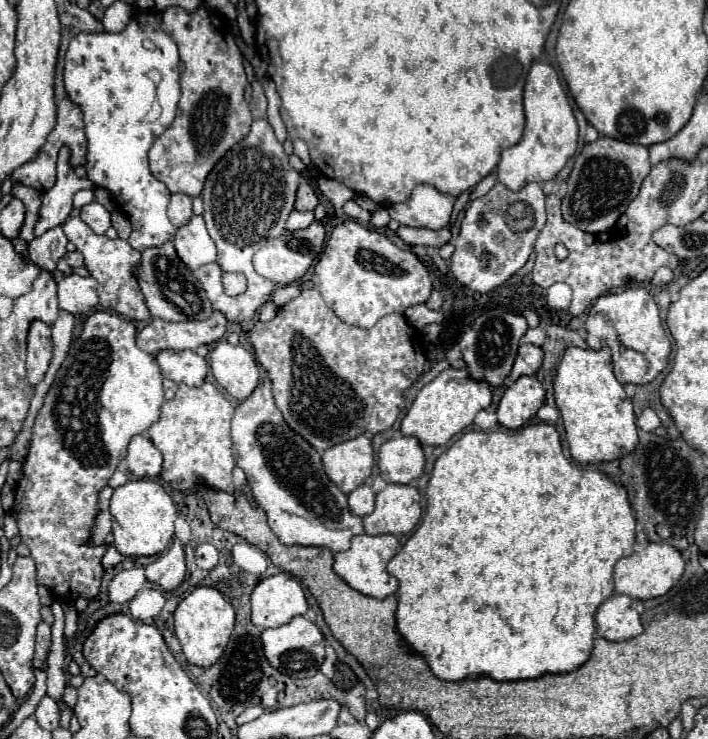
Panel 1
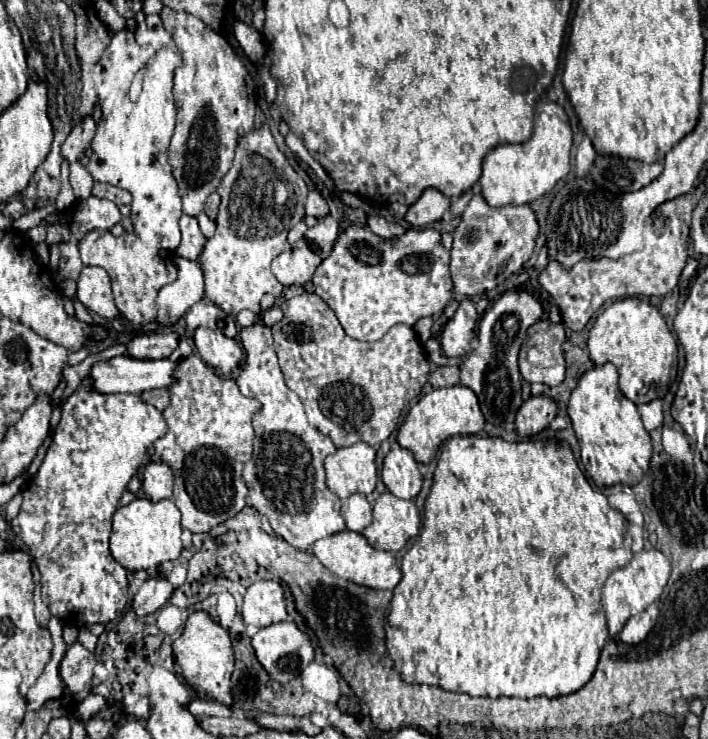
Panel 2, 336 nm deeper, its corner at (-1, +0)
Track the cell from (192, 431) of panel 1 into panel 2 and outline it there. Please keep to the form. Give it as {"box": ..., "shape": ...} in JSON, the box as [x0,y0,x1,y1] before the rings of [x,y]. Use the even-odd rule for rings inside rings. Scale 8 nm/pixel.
{"box":[152,354,260,532],"shape":[[[192,354],[180,360],[180,370],[176,370],[176,386],[170,386],[170,406],[164,410],[168,422],[168,434],[154,442],[152,456],[166,462],[174,472],[174,504],[182,512],[182,528],[190,532],[210,532],[214,526],[226,522],[230,516],[238,514],[246,502],[244,496],[248,488],[242,480],[242,468],[252,458],[252,414],[260,408],[254,398],[240,394],[232,378],[220,378],[208,364],[200,360],[198,354]]]}

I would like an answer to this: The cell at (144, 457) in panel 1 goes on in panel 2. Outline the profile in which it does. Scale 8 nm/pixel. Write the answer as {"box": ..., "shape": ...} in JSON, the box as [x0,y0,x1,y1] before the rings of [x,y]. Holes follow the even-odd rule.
{"box":[142,462,174,502],"shape":[[[150,462],[142,472],[142,490],[146,498],[158,502],[160,498],[172,498],[172,484],[174,474],[168,464],[164,462]]]}

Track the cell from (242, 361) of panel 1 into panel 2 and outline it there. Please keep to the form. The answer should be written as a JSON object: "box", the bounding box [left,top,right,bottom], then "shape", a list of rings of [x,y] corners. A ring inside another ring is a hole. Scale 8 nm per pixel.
{"box":[194,328,246,376],"shape":[[[198,328],[194,332],[194,344],[200,358],[222,376],[232,376],[246,356],[238,340],[208,328]]]}

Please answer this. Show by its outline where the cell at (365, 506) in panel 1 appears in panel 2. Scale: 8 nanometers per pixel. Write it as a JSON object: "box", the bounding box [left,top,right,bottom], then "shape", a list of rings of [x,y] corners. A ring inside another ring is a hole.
{"box":[342,494,372,532],"shape":[[[352,494],[342,502],[342,516],[348,530],[362,532],[366,526],[372,524],[372,506],[364,494]]]}

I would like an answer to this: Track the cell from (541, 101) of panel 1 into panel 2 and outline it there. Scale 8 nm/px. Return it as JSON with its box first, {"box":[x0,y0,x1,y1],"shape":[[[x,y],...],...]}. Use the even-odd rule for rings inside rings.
{"box":[480,100,572,206],"shape":[[[540,100],[536,106],[534,134],[522,144],[504,144],[488,152],[482,166],[480,186],[490,206],[520,206],[530,204],[536,198],[550,192],[570,172],[572,130],[564,108],[558,102]]]}

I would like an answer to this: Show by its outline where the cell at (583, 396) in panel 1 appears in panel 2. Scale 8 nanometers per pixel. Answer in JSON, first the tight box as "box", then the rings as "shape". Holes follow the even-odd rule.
{"box":[568,364,652,486],"shape":[[[614,364],[594,366],[580,376],[570,394],[568,416],[580,442],[580,460],[598,486],[612,486],[618,482],[634,486],[642,480],[650,466],[652,440],[640,420],[636,404],[620,392],[618,370]]]}

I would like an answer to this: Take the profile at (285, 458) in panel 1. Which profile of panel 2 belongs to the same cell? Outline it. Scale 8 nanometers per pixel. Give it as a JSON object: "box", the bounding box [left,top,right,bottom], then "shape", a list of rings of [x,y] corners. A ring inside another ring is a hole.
{"box":[236,324,346,550],"shape":[[[254,324],[240,330],[240,342],[246,360],[236,376],[236,384],[244,396],[256,398],[262,406],[252,416],[256,430],[254,454],[244,466],[244,480],[248,486],[250,504],[270,518],[276,536],[284,538],[298,550],[308,550],[316,540],[328,538],[346,530],[340,514],[340,498],[330,492],[324,476],[324,458],[336,450],[332,440],[308,426],[300,398],[284,384],[270,328]]]}

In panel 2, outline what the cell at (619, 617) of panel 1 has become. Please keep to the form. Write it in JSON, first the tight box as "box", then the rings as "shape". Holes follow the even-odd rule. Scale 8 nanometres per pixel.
{"box":[618,604,658,644],"shape":[[[652,604],[652,606],[648,606],[648,610],[632,616],[632,618],[624,624],[624,628],[622,628],[622,632],[618,634],[618,638],[620,638],[624,644],[638,644],[638,642],[642,642],[642,640],[648,636],[648,632],[654,628],[656,618],[658,618],[658,608]]]}

